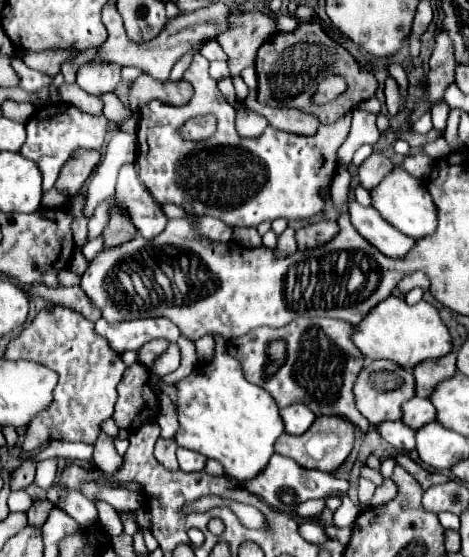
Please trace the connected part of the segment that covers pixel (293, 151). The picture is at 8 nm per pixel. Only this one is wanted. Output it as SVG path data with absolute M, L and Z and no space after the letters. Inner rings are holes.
M200 53L192 57L192 63L186 71L186 81L194 87L194 97L190 99L190 103L174 107L164 105L160 101L148 101L146 105L140 107L142 117L138 127L138 157L136 157L138 175L158 203L174 203L186 211L192 211L194 203L202 203L208 207L210 215L216 215L230 227L256 227L262 221L274 221L278 217L308 219L324 211L326 203L324 199L320 199L318 191L320 187L330 183L330 177L336 171L338 165L336 151L346 139L352 113L342 115L338 121L330 125L320 125L318 133L312 137L268 127L264 135L246 139L240 137L236 131L236 109L218 91L216 81L208 75L208 59L204 59ZM202 115L212 115L216 119L216 133L202 141L182 139L180 129L186 125L186 121Z

